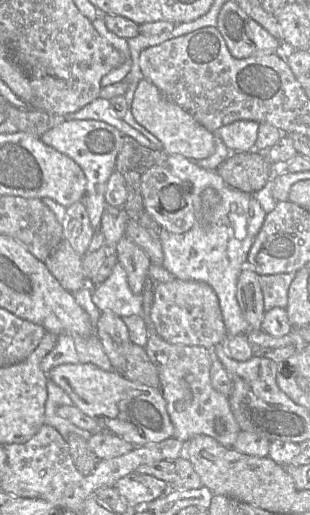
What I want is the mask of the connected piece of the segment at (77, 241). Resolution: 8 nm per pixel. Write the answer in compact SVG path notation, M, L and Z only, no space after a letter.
M78 201L66 208L62 222L63 240L83 257L92 240L94 229L83 201Z

